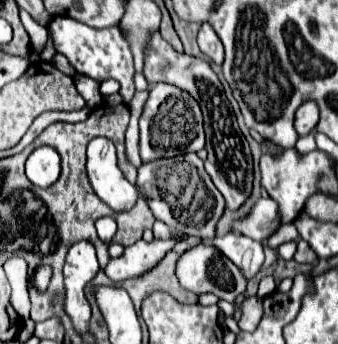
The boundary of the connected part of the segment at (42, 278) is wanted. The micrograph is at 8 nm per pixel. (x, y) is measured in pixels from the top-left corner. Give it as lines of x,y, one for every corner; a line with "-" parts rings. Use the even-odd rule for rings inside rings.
40,266
40,268
36,270
36,274
32,276
32,284
34,284
34,288
38,288
38,290
46,290
46,286
48,286
48,282
50,282
50,276
52,276
50,266

